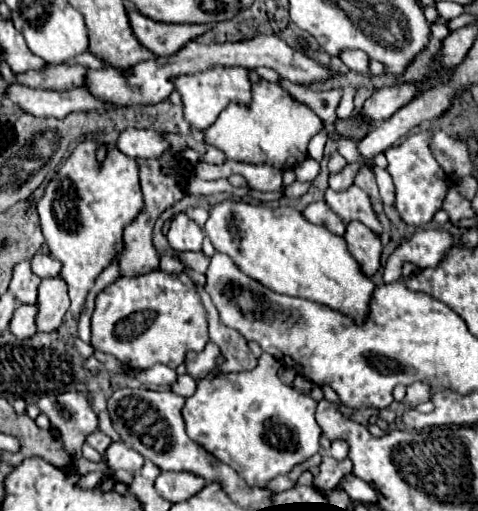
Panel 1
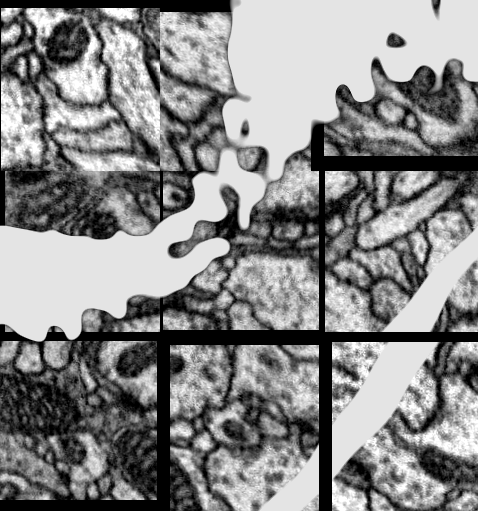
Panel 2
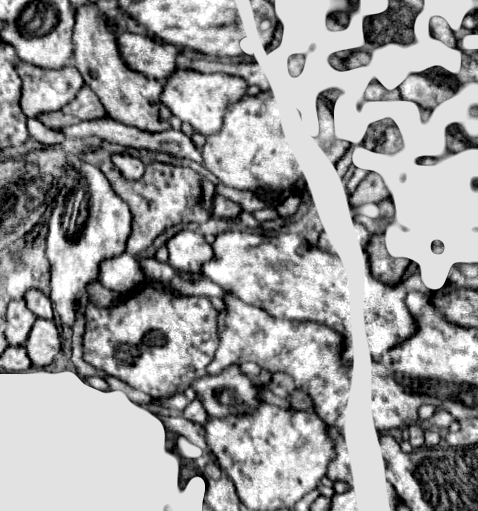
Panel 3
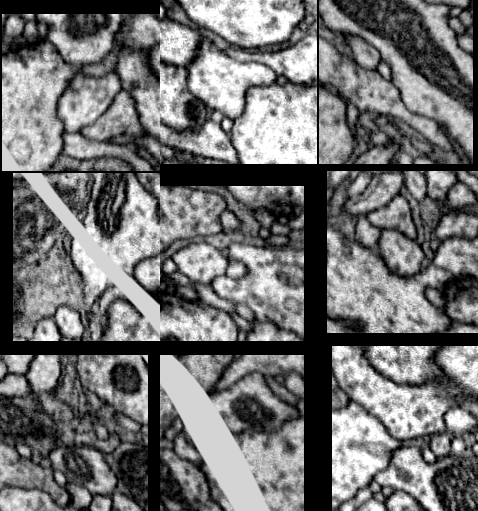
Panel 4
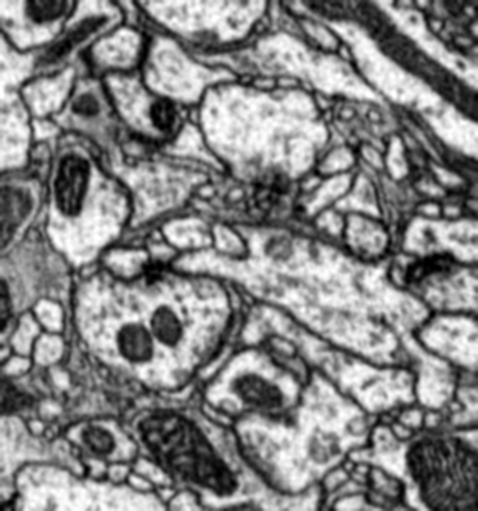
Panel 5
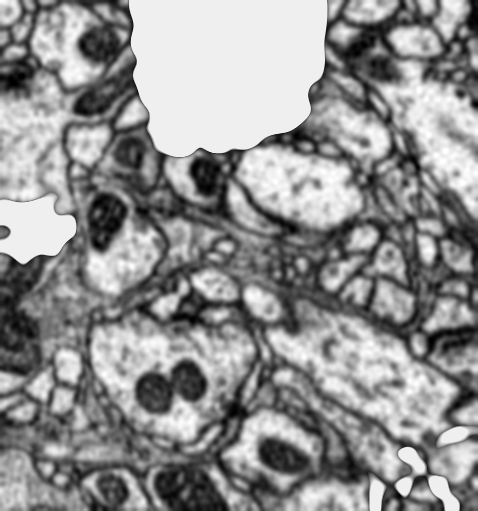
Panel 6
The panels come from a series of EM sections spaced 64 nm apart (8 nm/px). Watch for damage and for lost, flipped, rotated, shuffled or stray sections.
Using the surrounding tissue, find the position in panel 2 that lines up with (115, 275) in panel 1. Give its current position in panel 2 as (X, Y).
(135, 312)

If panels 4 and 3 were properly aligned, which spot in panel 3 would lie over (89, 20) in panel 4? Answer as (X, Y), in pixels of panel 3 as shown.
(42, 15)

